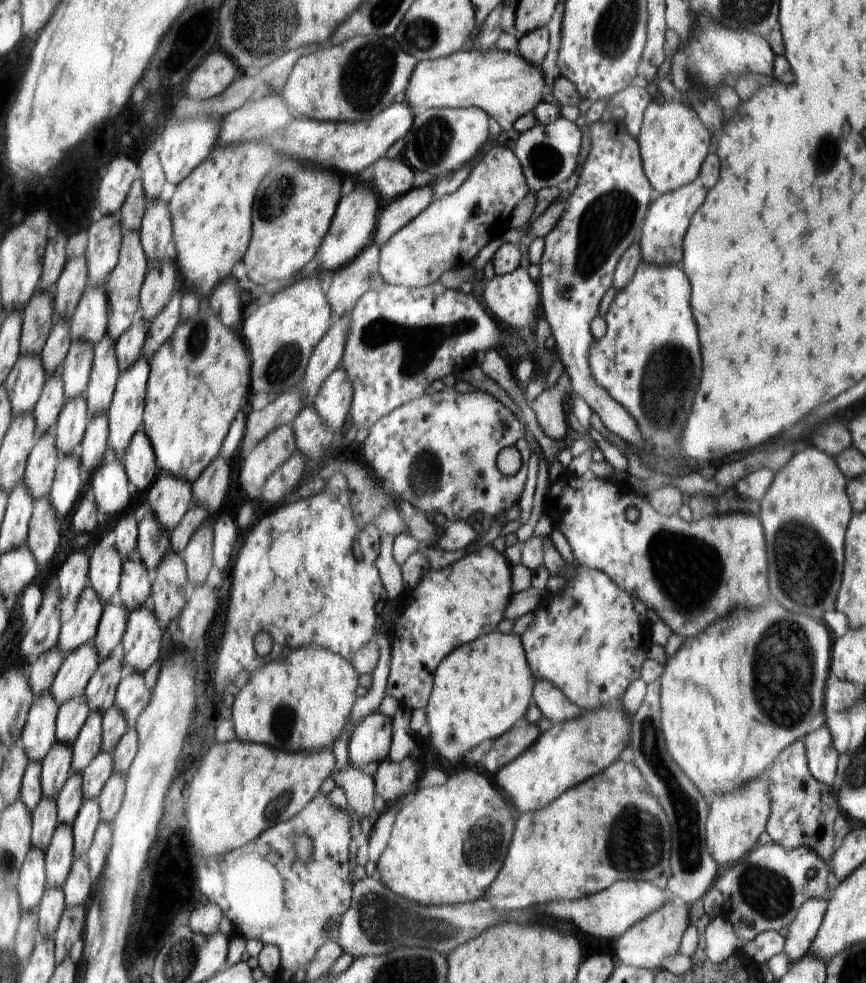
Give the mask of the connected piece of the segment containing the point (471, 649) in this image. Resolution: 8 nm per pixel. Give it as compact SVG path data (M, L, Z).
M490 632L488 636L480 636L476 644L465 644L455 648L435 672L434 690L431 691L430 702L425 708L428 724L431 728L429 738L436 750L448 758L450 762L456 762L462 758L464 752L480 744L482 740L492 740L510 730L524 714L527 714L528 706L531 706L532 684L534 684L533 671L528 668L524 648L520 644L520 638L516 634L500 634Z

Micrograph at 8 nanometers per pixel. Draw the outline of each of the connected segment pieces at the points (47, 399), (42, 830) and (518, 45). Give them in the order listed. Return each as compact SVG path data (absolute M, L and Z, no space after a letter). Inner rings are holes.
M60 376L49 378L46 383L46 390L44 390L42 395L42 400L38 402L35 410L36 424L38 424L40 436L48 434L54 428L54 424L58 424L66 403L64 379L60 378Z
M44 795L44 798L40 800L40 806L33 814L33 820L34 845L38 848L44 848L48 854L60 823L58 801Z
M547 26L536 28L528 34L514 37L510 44L514 50L524 57L528 64L536 65L536 68L543 70L542 65L549 47L549 30Z

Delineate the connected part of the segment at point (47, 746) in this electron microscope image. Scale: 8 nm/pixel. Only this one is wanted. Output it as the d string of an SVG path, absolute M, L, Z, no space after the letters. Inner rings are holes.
M42 694L31 708L27 727L20 742L30 762L44 762L58 742L57 722L61 706L54 694Z

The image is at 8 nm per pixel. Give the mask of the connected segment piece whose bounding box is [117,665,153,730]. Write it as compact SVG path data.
M126 665L117 692L117 703L128 716L130 730L138 730L138 720L144 714L144 710L150 706L152 697L153 690L148 688L146 678Z

